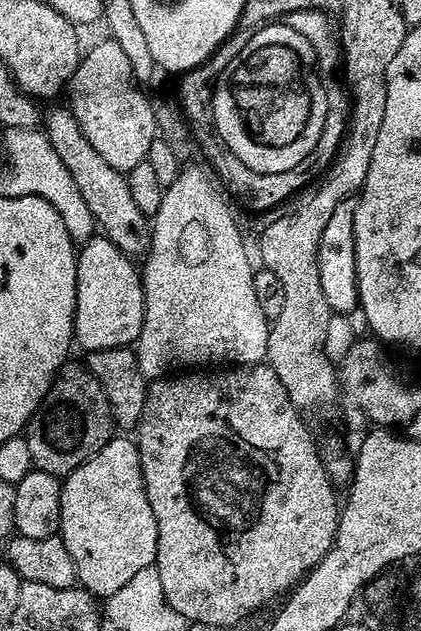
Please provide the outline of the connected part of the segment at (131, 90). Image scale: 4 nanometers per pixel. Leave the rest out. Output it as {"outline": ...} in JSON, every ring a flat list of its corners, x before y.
{"outline":[[114,38,104,39,79,58,78,68,68,84,68,106,76,121,80,121,80,129,84,129,84,137,88,137,92,149,96,149,112,169,125,173,146,162,148,149,159,134,156,107,146,100,147,92,135,82,127,54]]}

